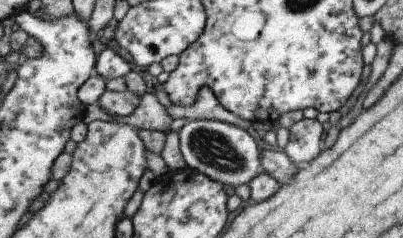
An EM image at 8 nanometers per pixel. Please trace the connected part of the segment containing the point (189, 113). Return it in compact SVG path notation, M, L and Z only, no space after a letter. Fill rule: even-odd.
M201 90L199 98L188 107L178 107L169 105L164 107L165 112L169 118L186 118L188 120L206 120L206 121L219 121L232 124L233 126L251 130L250 121L240 119L234 114L227 112L214 97L214 94L209 90Z

